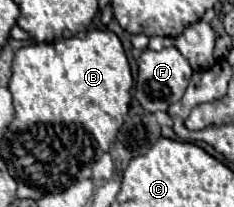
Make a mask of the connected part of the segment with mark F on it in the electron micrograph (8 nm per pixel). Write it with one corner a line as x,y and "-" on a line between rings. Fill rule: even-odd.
175,46
163,48
159,52
145,50
139,58
139,76
137,76
137,84
135,84
135,98
149,112
167,110
173,102
181,100
191,74
193,74
193,70
191,70
187,58
181,56
181,52

